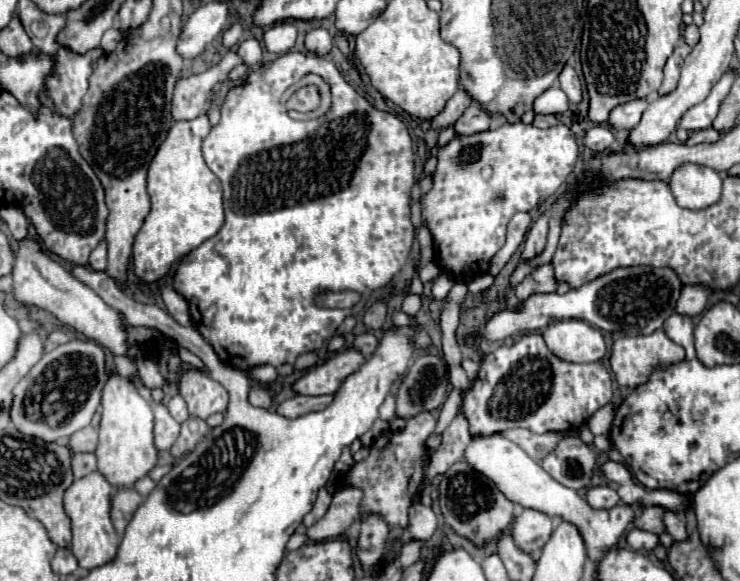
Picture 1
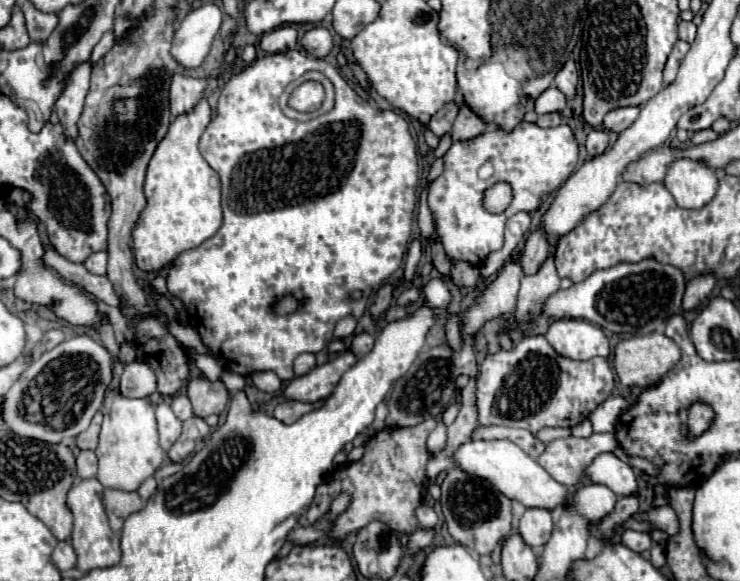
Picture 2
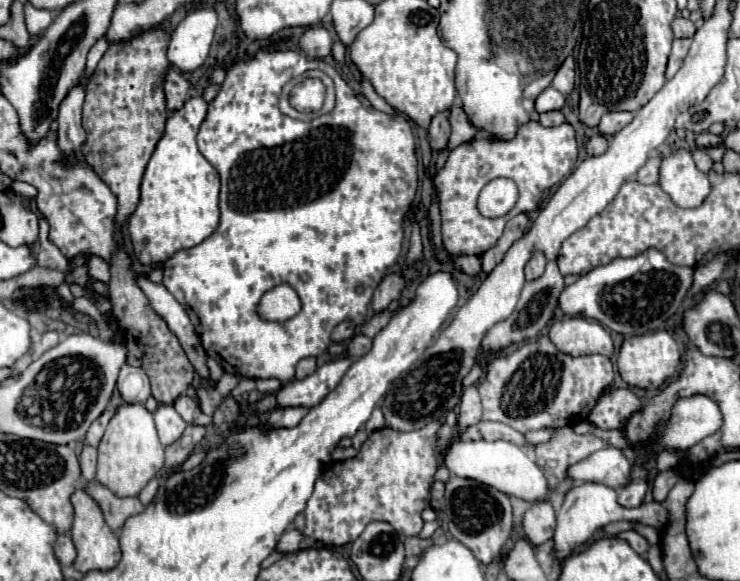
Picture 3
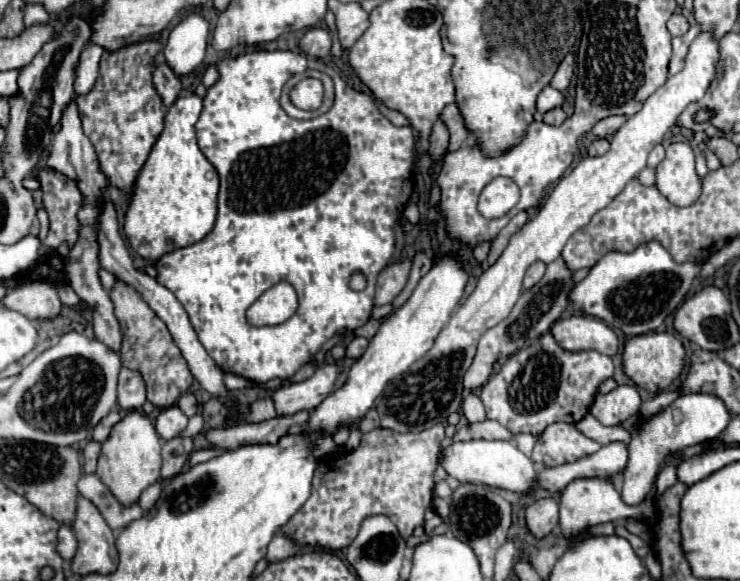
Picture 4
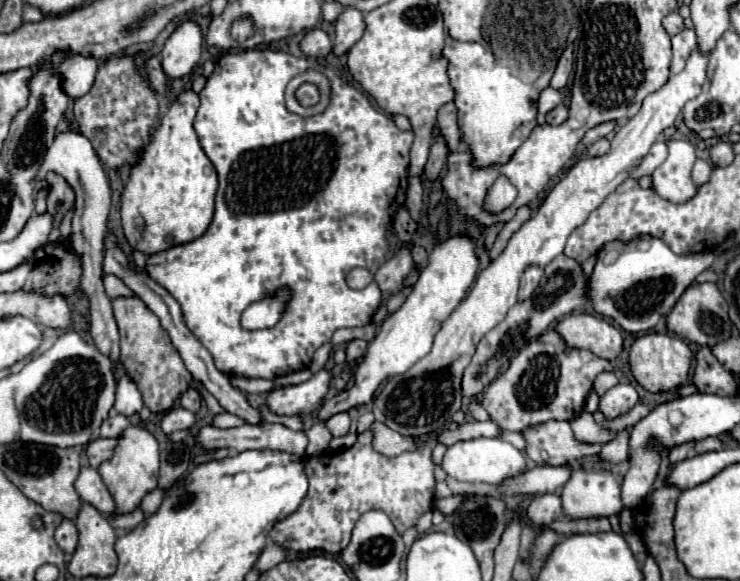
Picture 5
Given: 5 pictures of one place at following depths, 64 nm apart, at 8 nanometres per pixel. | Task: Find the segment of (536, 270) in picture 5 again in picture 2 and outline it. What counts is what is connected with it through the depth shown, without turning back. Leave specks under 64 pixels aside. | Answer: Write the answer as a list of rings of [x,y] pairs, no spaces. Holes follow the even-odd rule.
[[[540,224],[530,232],[530,236],[526,238],[524,248],[522,248],[520,266],[522,266],[524,274],[534,274],[546,260],[546,254],[548,254],[548,240],[546,240],[546,230]]]

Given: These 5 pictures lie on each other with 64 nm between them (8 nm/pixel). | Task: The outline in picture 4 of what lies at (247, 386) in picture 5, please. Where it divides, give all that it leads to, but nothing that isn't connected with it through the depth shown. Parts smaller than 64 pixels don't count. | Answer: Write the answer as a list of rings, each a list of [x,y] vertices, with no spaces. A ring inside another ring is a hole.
[[[224,374],[224,386],[228,388],[228,390],[240,390],[240,388],[246,388],[246,384],[248,384],[248,380],[244,380],[242,376],[236,376],[236,374]]]

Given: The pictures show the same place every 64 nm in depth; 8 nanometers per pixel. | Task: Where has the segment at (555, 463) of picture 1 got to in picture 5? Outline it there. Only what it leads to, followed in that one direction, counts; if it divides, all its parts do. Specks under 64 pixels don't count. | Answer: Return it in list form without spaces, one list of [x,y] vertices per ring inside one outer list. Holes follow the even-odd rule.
[[[550,420],[540,426],[528,426],[524,438],[528,442],[526,456],[536,464],[574,464],[600,452],[600,444],[580,444],[568,422]]]

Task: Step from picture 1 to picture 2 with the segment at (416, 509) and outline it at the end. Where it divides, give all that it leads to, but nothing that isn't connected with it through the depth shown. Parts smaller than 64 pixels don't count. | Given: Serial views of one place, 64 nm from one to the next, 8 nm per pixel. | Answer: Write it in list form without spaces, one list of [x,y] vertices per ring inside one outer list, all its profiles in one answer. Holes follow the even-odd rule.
[[[422,504],[420,508],[416,508],[416,520],[418,520],[418,528],[430,530],[430,528],[436,526],[438,516],[436,516],[436,512],[434,512],[430,506],[424,506],[424,504]]]

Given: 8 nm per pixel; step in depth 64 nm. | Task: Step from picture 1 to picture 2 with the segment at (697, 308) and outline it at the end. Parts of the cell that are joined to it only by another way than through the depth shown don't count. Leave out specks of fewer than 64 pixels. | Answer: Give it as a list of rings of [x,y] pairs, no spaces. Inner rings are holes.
[[[706,274],[706,276],[698,276],[694,280],[690,280],[686,284],[686,292],[684,292],[684,300],[682,300],[682,310],[696,310],[702,302],[706,302],[714,290],[714,276]]]

